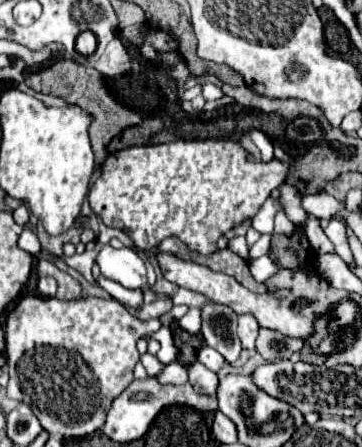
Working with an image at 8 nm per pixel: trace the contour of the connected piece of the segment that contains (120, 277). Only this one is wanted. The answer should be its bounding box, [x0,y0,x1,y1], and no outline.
[95,244,149,294]

